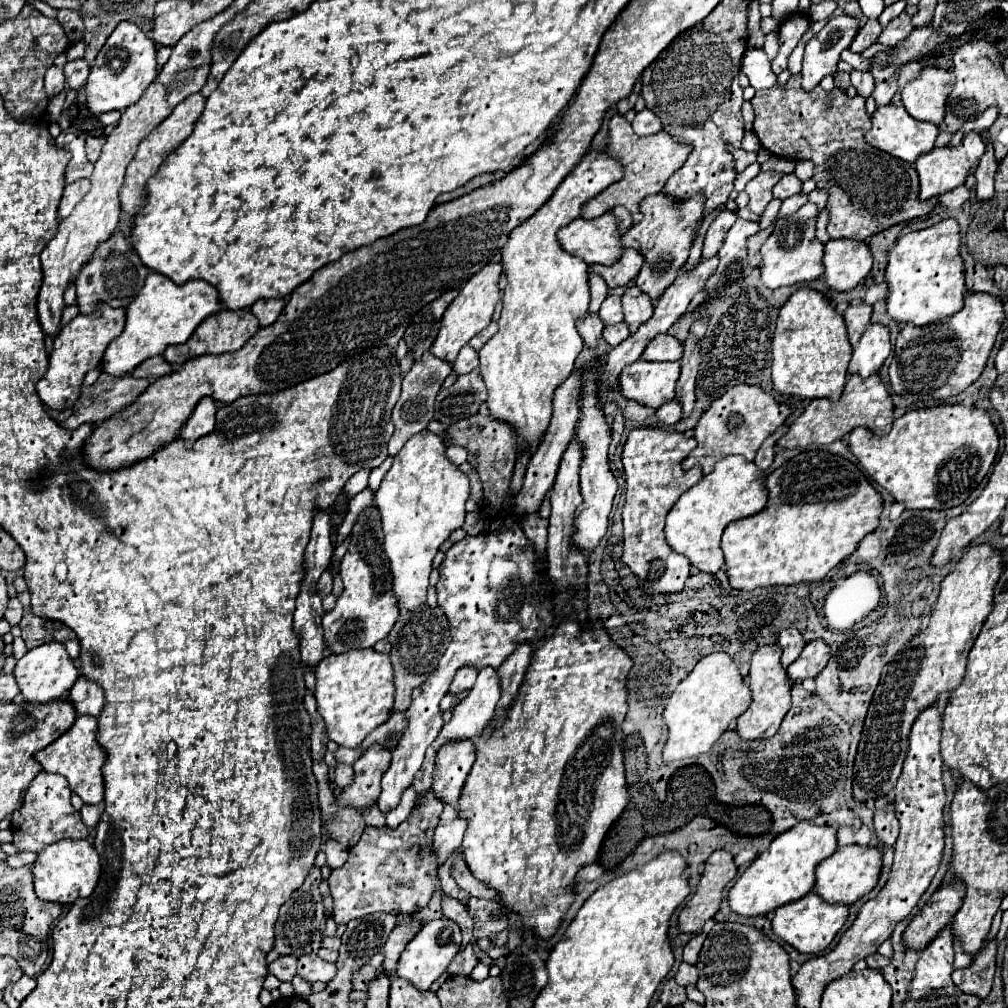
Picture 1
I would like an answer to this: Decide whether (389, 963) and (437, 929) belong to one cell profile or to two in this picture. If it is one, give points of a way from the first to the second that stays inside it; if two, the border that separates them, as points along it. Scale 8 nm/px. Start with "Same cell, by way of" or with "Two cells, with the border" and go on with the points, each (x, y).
Two cells, with the border (395, 976), (401, 952), (403, 952), (405, 946), (409, 944), (424, 925)

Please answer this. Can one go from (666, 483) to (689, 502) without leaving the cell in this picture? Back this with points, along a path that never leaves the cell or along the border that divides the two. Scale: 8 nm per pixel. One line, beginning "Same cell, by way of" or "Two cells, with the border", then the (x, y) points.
Two cells, with the border (692, 565), (687, 556), (675, 552), (669, 546), (664, 529), (667, 514), (675, 505), (675, 502), (689, 488), (698, 484), (704, 475)

